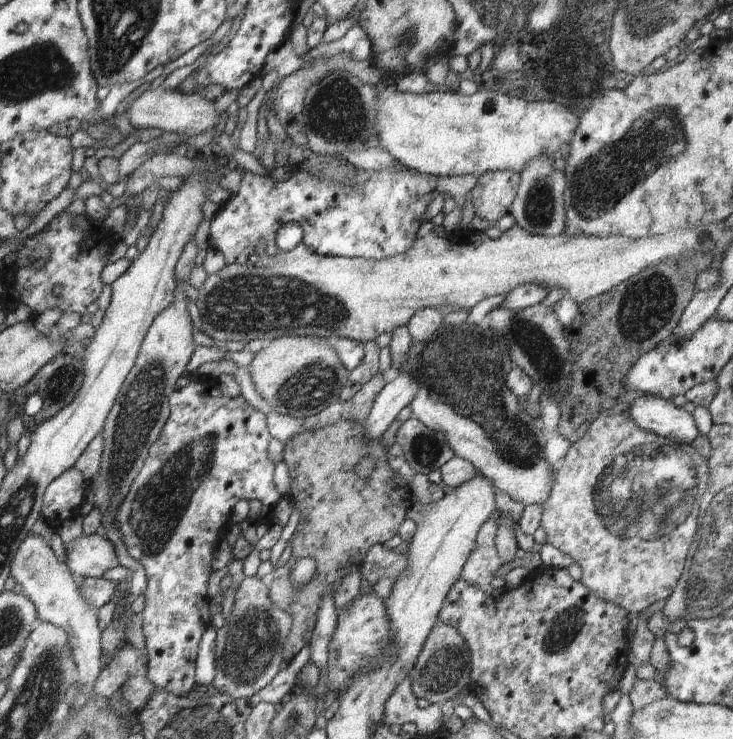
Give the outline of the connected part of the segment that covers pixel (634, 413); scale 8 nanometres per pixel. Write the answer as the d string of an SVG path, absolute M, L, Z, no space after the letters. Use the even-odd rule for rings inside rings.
M653 395L640 396L630 404L627 412L642 430L673 439L677 444L690 445L690 442L701 439L692 414L675 406L672 400Z

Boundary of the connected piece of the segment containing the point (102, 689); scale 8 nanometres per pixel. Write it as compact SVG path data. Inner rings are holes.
M132 645L121 648L94 682L94 694L110 699L126 683L127 679L144 673L146 656Z

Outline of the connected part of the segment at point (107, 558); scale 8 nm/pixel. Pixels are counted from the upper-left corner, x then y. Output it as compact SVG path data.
M98 534L75 538L64 542L66 565L78 580L81 578L103 578L104 574L119 566L113 544Z

